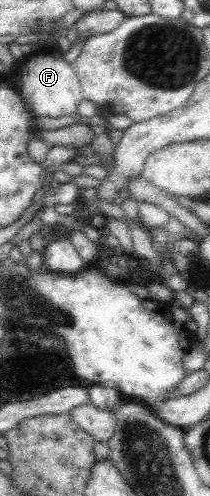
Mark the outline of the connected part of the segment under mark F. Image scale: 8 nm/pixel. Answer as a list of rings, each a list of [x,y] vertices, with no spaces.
[[[41,55],[29,56],[28,62],[21,68],[21,98],[27,108],[31,108],[36,116],[57,118],[71,115],[76,112],[77,106],[84,99],[81,84],[79,83],[75,63],[65,62],[63,57]]]

